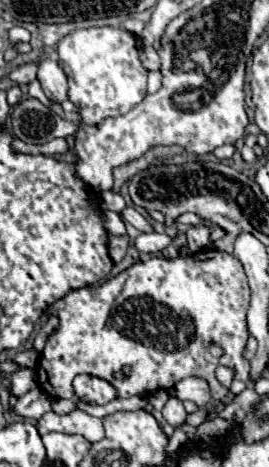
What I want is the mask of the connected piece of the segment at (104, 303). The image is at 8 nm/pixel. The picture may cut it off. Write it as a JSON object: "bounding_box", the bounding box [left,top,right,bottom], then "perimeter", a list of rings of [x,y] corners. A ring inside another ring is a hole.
{"bounding_box":[38,248,250,400],"perimeter":[[[216,248],[208,250],[206,254],[204,252],[196,252],[196,254],[190,254],[190,256],[178,256],[174,260],[168,260],[164,256],[154,256],[146,262],[136,262],[134,266],[130,266],[128,270],[120,272],[116,278],[104,282],[100,286],[100,332],[92,332],[92,328],[80,328],[80,332],[76,332],[76,328],[72,328],[72,324],[76,324],[76,316],[68,316],[68,308],[72,308],[72,304],[68,304],[68,300],[60,298],[58,302],[54,302],[48,312],[50,314],[56,314],[60,318],[60,324],[56,328],[56,334],[52,334],[48,340],[46,340],[46,348],[42,350],[42,360],[38,362],[38,386],[40,386],[40,376],[42,380],[48,382],[50,386],[50,392],[54,398],[74,398],[74,390],[72,390],[72,380],[74,376],[78,374],[92,374],[92,376],[98,376],[106,382],[112,382],[112,386],[118,390],[118,398],[130,398],[130,396],[136,396],[136,394],[152,394],[156,392],[158,388],[162,390],[168,390],[172,388],[176,382],[180,382],[182,378],[188,378],[188,376],[200,376],[200,378],[206,378],[208,384],[210,384],[210,390],[212,390],[212,398],[214,400],[222,400],[226,394],[228,394],[228,388],[224,388],[216,376],[214,376],[214,370],[218,364],[226,364],[226,366],[234,366],[236,368],[236,376],[242,378],[244,382],[248,382],[248,372],[250,372],[250,364],[244,356],[244,350],[246,350],[246,342],[248,342],[248,326],[246,326],[246,312],[250,308],[250,300],[246,300],[246,276],[244,276],[244,268],[240,264],[240,260],[232,254],[226,254],[226,252],[220,252]],[[124,366],[130,366],[132,372],[128,378],[124,380],[114,380],[112,372],[118,372],[122,370]]]}

